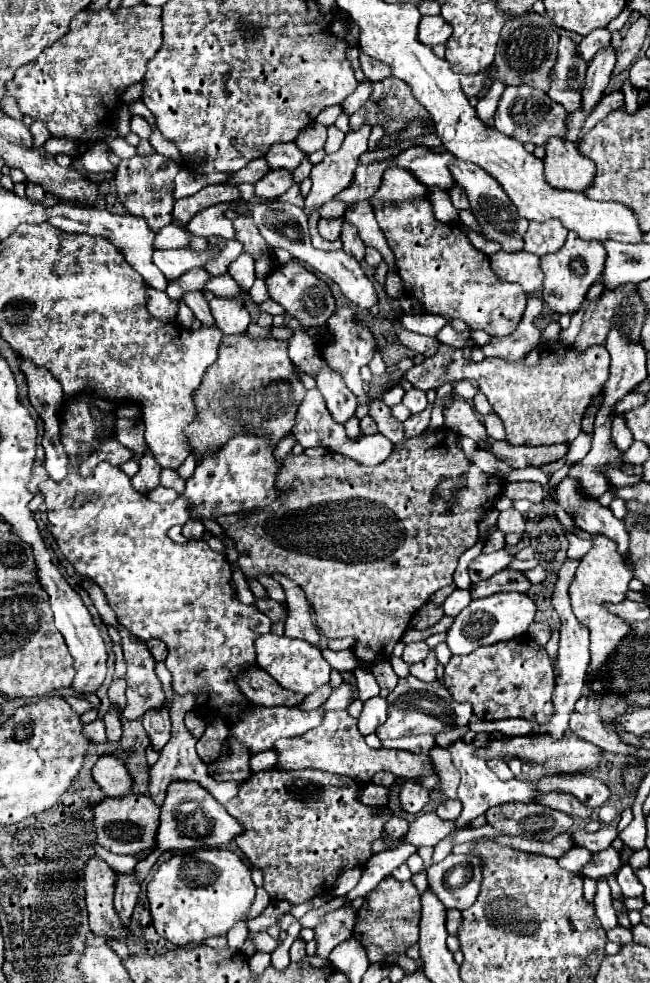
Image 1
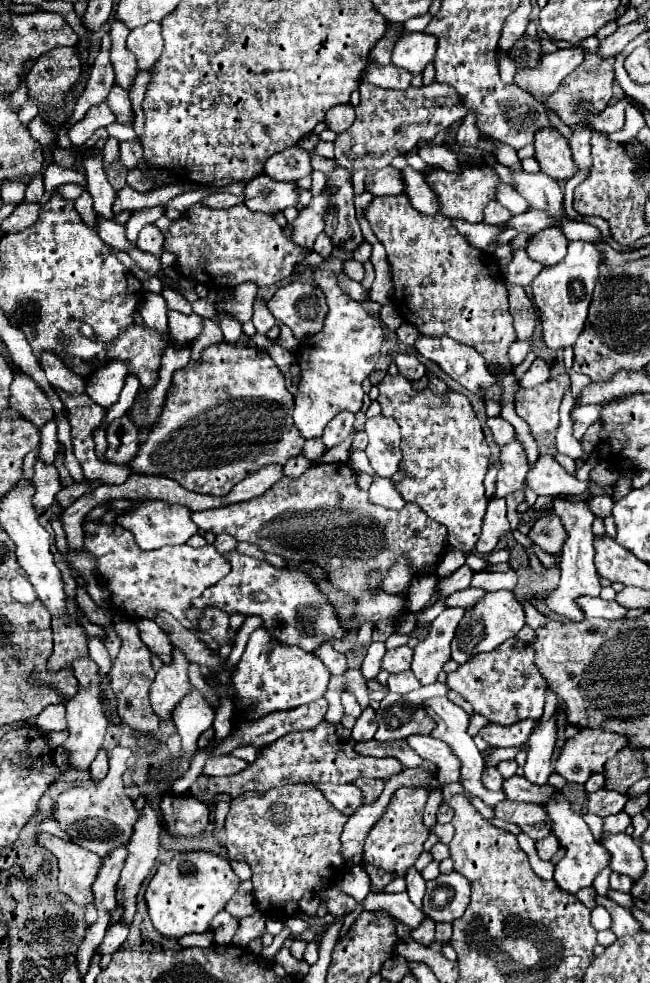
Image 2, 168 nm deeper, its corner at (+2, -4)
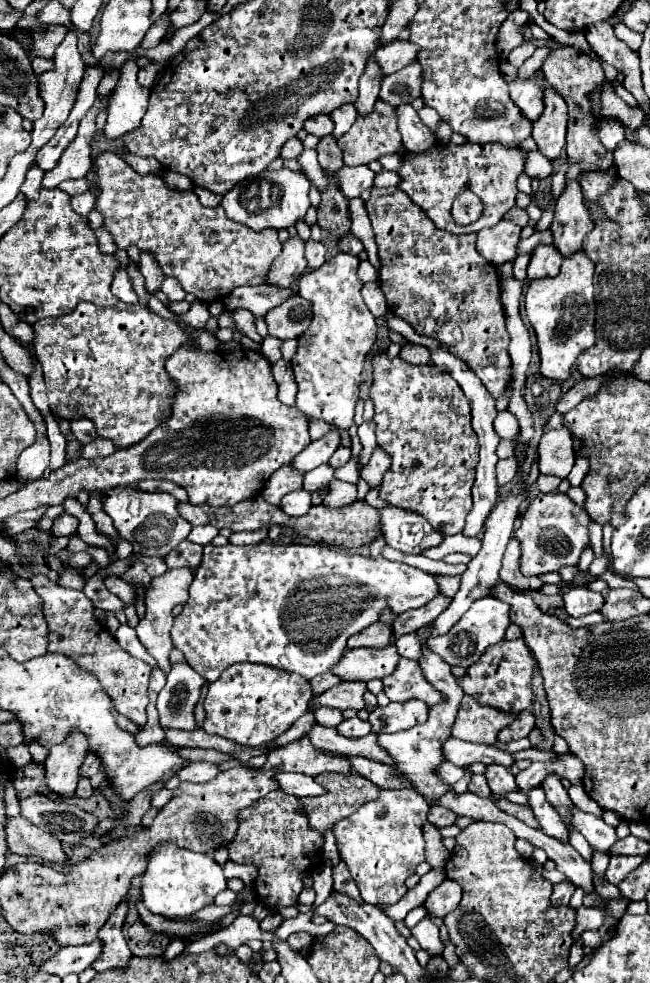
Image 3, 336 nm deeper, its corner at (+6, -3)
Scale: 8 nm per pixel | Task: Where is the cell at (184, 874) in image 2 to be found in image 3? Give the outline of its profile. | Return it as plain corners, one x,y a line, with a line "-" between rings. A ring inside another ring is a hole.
160,843
148,855
148,865
142,873
142,901
152,911
166,919
188,919
202,907
214,903
214,897
226,889
222,867
204,853
180,849
172,843

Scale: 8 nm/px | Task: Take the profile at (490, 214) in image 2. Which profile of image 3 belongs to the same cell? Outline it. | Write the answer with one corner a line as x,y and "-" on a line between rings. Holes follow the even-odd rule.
512,207
506,215
504,215
504,219
508,219
508,221
512,221
512,223
518,223
520,227
526,227
528,225
528,213
524,211
524,209
520,209
520,207

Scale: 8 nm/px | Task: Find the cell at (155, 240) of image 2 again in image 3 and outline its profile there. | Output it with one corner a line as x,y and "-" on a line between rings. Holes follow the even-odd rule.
146,251
140,253
140,273
146,279
148,293
160,291
160,285
164,281
164,273
162,273
160,265
154,261
154,255
152,253
146,253

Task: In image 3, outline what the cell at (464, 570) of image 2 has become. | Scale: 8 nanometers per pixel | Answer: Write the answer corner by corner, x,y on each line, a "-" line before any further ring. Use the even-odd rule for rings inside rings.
212,543
204,545
204,555
202,561
196,569
196,577
190,585
190,601
184,605
182,615
178,615
174,619
172,625
172,643
176,649
180,649
186,657
186,661
190,663
192,669
196,669
208,683
216,681
224,669
228,669
234,663
264,663
270,667
278,667
278,669
286,669
292,673
300,673
302,677
306,677
308,681
320,673
326,673
328,669
332,669
340,657
346,651
346,641
356,635
358,631
362,631
364,627
372,625
374,621
380,619
384,609
390,609
394,615
400,615
408,609
418,609
420,605
426,605
432,597
438,595
438,587
436,587
436,579
416,567
404,565
404,563
392,563
384,557
370,557
370,555
360,555
356,551
336,551
330,549
326,545
320,543
312,543
312,545
302,545
302,543
290,543
290,545
280,545
280,543
260,543
260,545
248,545
248,547
236,547
236,545
226,545
226,547
216,547

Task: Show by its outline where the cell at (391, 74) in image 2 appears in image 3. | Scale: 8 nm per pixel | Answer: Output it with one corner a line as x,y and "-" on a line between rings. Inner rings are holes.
414,61
412,65
400,69
398,73
384,77
384,85
378,97
390,103
392,107
398,107
402,103
412,103
416,97
420,97
422,81
424,81
424,73
420,69
420,63

